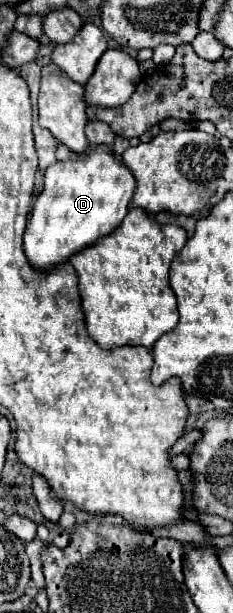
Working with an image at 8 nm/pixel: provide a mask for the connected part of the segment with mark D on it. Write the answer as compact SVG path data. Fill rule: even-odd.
M89 146L85 156L69 158L65 162L55 162L49 168L45 168L45 180L43 190L39 192L33 212L25 230L25 254L33 268L37 270L49 270L57 264L67 262L75 252L91 246L93 242L105 238L111 234L125 214L131 208L131 198L135 192L135 178L129 172L129 168L121 162L121 158L115 156L115 152L109 150L109 146Z

